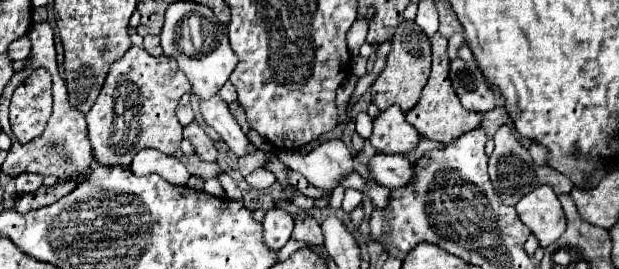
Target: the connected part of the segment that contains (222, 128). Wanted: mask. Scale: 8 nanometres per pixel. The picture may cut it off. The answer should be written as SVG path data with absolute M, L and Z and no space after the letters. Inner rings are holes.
M219 95L199 101L199 111L201 111L205 123L211 125L223 137L223 141L229 145L229 149L237 157L255 151L255 145L251 145L251 141L247 141L245 133L241 131L239 123L235 121L235 117L229 111L229 105Z

